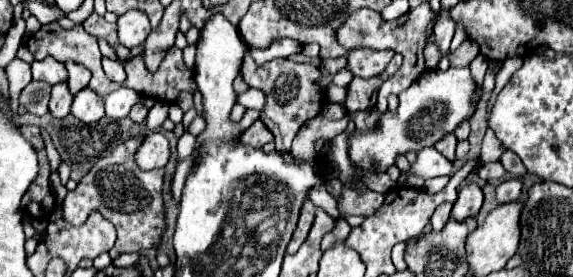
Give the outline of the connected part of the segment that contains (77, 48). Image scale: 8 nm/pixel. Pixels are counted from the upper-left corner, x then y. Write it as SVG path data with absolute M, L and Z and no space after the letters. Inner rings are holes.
M58 22L46 24L46 26L42 26L36 34L32 34L32 36L28 38L26 46L28 46L28 50L34 54L36 60L44 60L44 58L52 56L52 58L56 58L56 60L62 62L62 64L68 62L68 60L74 60L74 62L84 64L84 66L92 72L90 88L92 88L98 96L102 96L102 98L108 96L112 90L116 90L116 84L110 82L110 80L106 78L106 74L104 74L104 70L102 70L102 66L100 66L100 50L98 50L98 42L96 42L96 38L90 36L88 32L84 32L82 24L74 26L72 30L64 30L64 28L60 28Z

